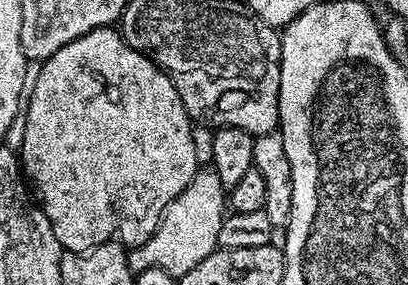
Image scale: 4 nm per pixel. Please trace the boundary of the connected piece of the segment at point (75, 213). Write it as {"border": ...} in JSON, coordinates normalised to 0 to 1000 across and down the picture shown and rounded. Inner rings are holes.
{"border":[[[277,95],[213,109],[213,123],[194,123],[194,137],[164,151],[164,165],[145,165],[135,193],[98,218],[93,242],[100,246],[93,249],[83,284],[78,274],[76,309],[66,326],[66,365],[56,382],[61,456],[51,467],[47,561],[56,582],[59,618],[76,639],[88,702],[103,740],[113,747],[115,768],[125,775],[125,796],[132,800],[150,867],[172,888],[208,888],[216,874],[230,874],[233,863],[265,846],[289,846],[309,867],[355,856],[355,846],[370,839],[370,825],[385,807],[385,786],[395,775],[404,730],[434,695],[439,670],[449,670],[449,656],[458,656],[458,642],[468,642],[488,589],[483,495],[473,484],[478,439],[463,421],[424,274],[402,242],[387,235],[358,186],[331,179],[331,165],[314,158],[294,112]]]}

